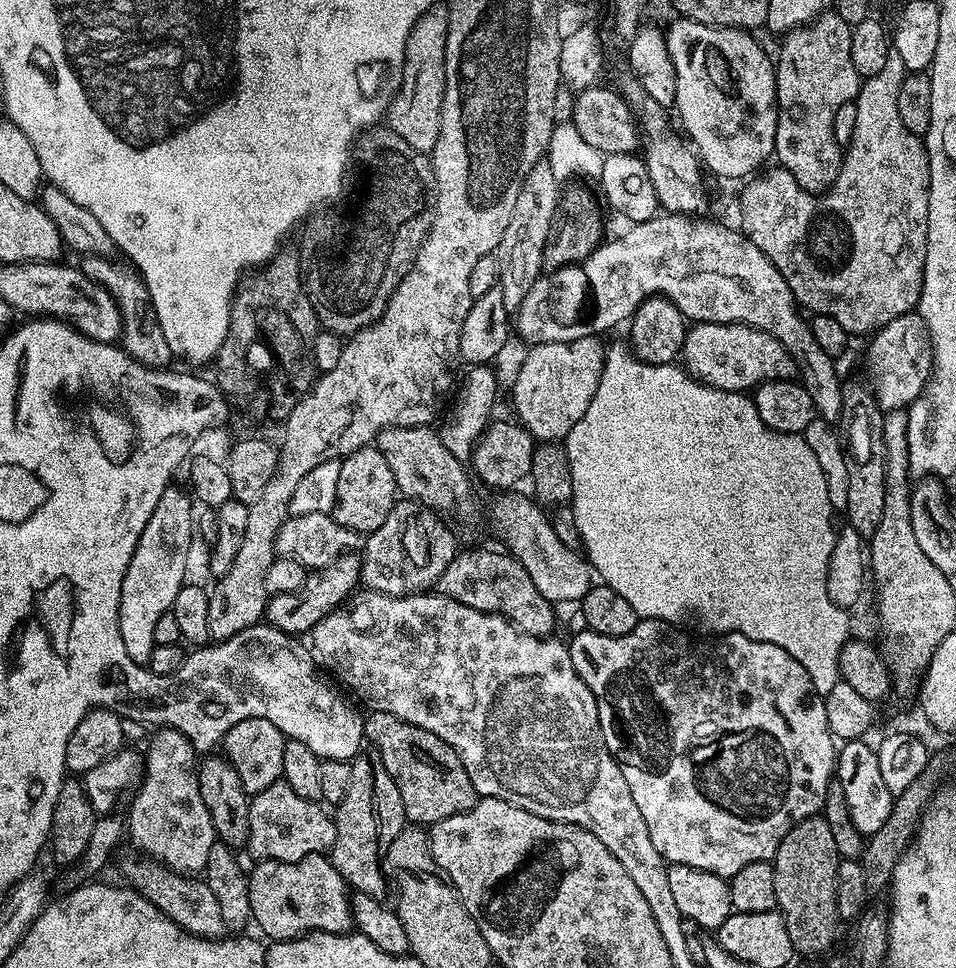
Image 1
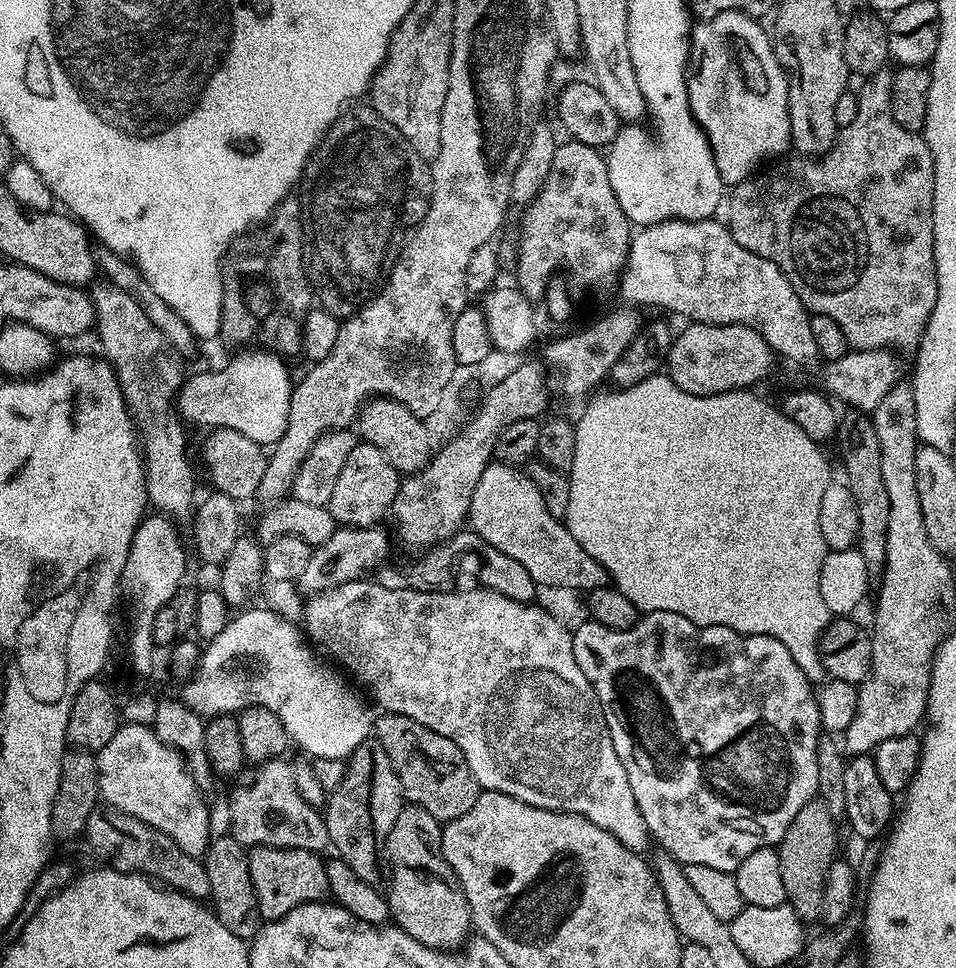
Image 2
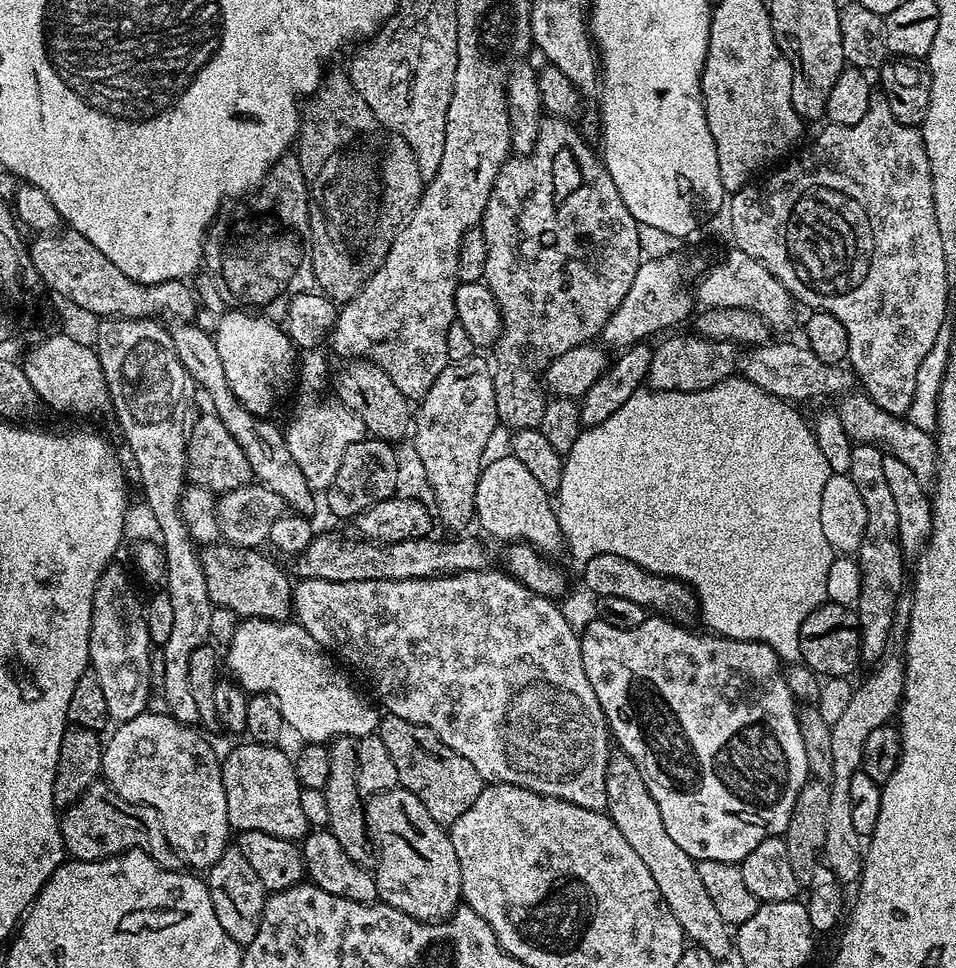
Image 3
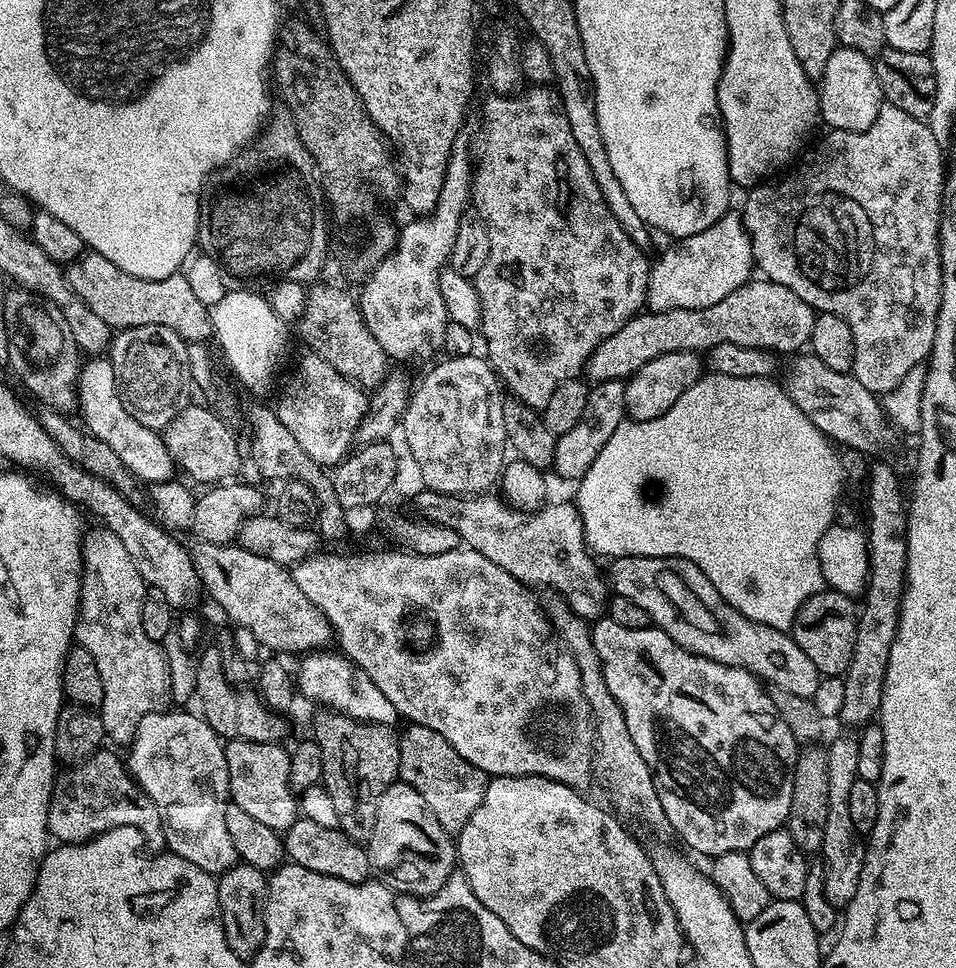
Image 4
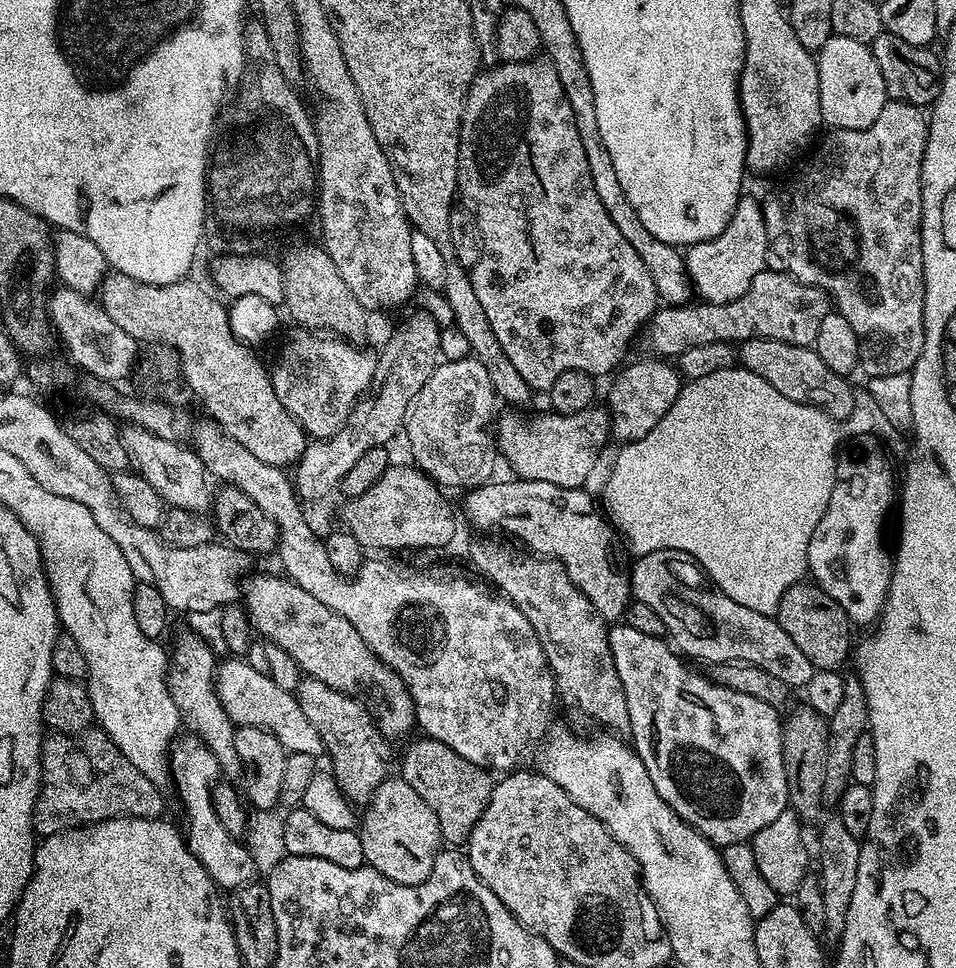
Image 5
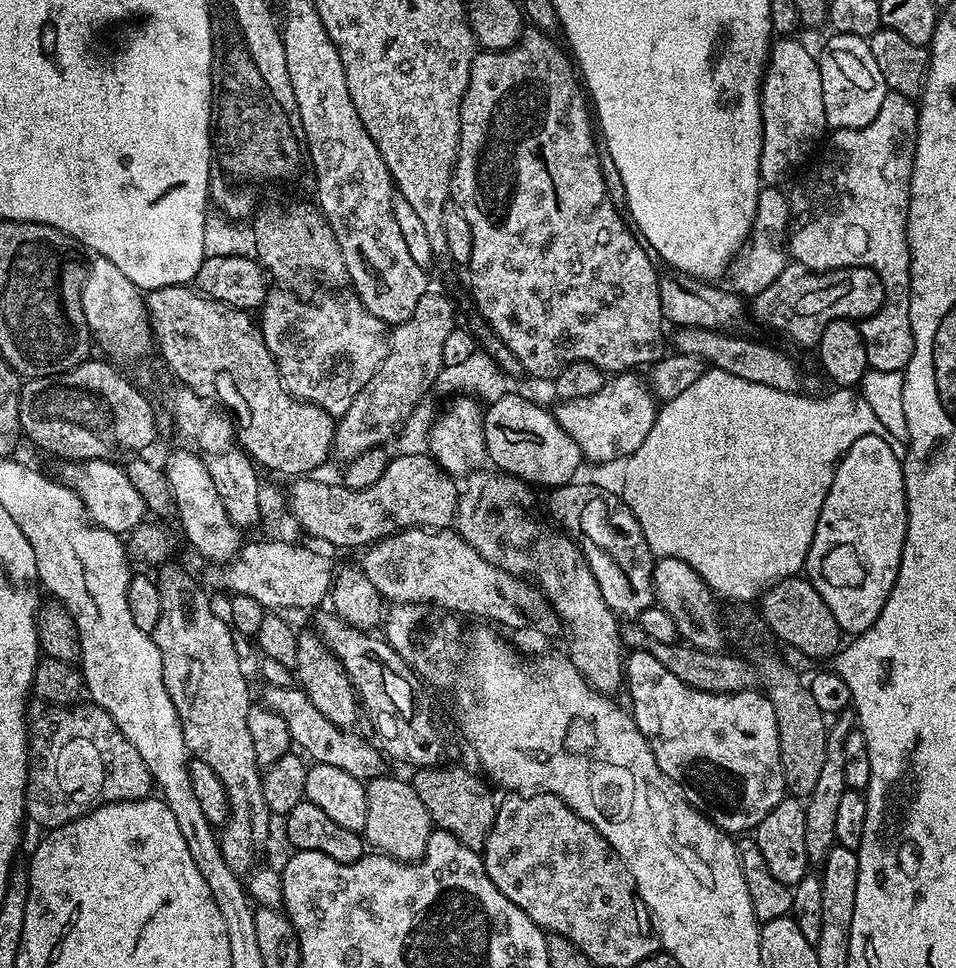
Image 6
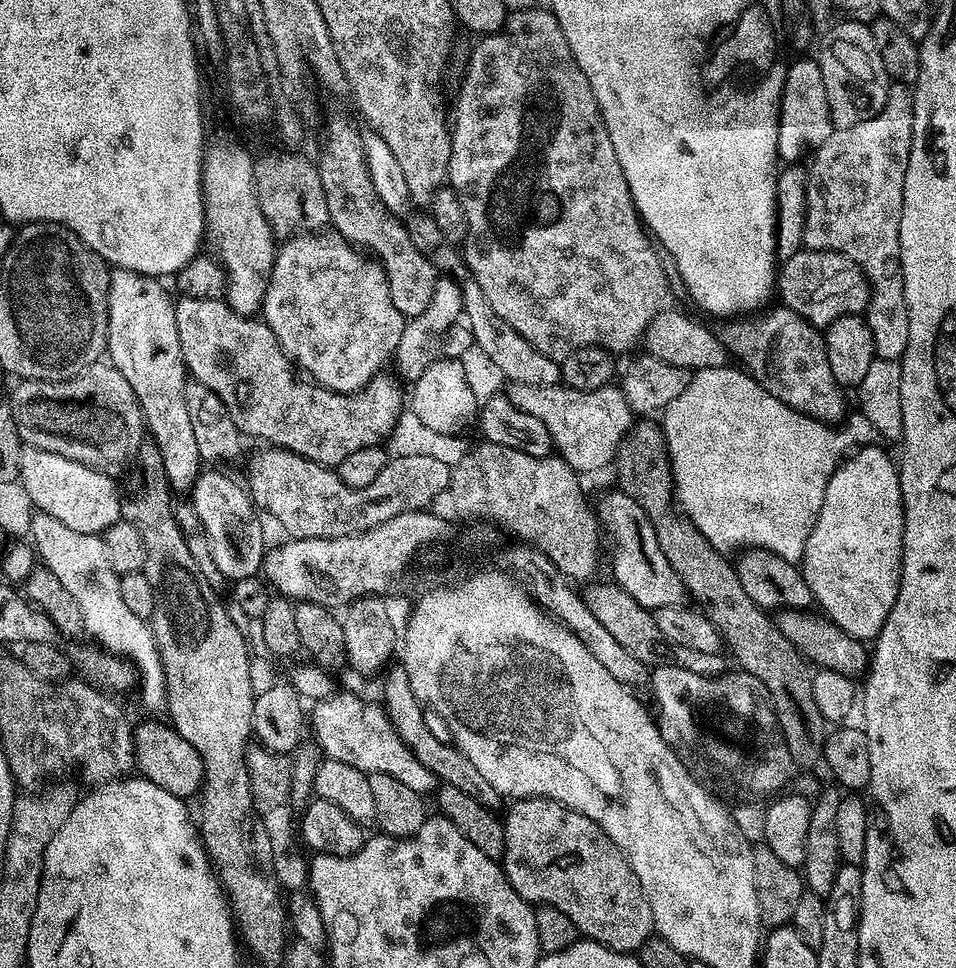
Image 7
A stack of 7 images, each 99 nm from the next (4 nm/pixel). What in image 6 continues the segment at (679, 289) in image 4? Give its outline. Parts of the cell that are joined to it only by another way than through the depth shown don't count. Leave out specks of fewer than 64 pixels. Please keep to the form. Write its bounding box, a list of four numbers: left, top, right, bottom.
[730,186,790,298]

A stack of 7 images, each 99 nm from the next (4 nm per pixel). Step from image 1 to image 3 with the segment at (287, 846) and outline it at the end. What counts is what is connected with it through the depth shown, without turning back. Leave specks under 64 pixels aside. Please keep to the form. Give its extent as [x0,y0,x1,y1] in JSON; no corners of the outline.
[220,743,310,841]

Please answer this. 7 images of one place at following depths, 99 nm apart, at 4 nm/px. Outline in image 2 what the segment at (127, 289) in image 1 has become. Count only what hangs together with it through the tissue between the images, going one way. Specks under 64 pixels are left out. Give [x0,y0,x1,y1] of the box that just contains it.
[90,282,197,521]

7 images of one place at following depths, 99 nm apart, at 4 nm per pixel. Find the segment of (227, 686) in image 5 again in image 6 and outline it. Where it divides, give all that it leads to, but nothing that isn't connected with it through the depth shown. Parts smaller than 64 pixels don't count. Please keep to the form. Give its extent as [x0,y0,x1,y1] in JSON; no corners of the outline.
[262,686,385,782]

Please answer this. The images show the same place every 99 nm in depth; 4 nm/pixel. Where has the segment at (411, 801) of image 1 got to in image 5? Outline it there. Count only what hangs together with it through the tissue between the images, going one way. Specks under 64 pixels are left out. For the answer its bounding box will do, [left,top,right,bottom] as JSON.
[399,738,493,846]

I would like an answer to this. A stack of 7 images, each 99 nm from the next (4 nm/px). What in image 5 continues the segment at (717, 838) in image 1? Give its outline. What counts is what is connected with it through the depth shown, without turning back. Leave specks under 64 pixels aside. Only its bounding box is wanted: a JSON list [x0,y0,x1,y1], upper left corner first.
[608,622,789,846]

